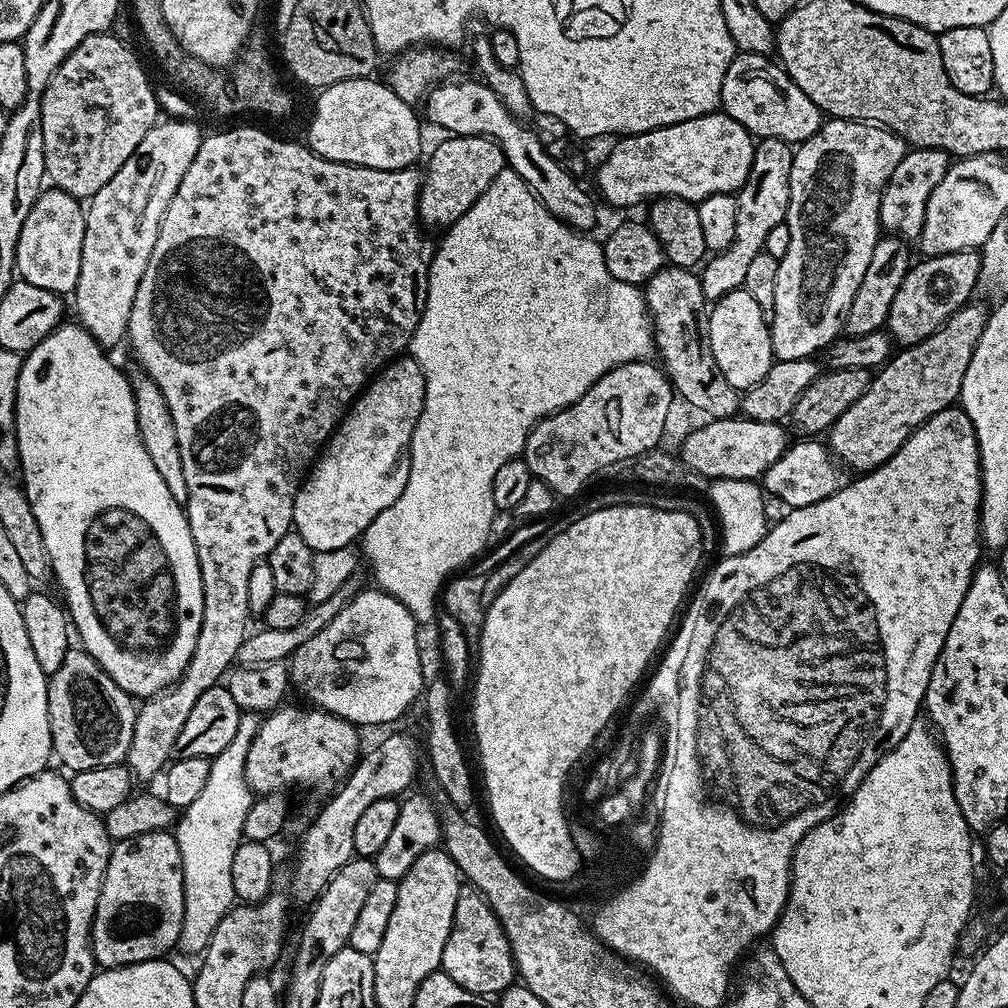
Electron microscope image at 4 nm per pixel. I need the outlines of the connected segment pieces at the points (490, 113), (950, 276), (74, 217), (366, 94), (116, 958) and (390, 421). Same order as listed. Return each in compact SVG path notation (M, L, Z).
M452 78L429 88L422 104L426 120L428 115L430 123L445 128L443 130L445 133L454 136L485 136L498 142L498 146L504 151L507 167L513 168L523 178L540 204L546 206L546 210L550 210L550 214L554 214L577 232L591 233L593 231L591 228L596 224L593 193L591 191L588 193L580 185L577 177L566 174L566 170L562 170L562 166L558 166L558 162L550 158L545 141L543 139L540 141L524 125L527 123L521 117L510 114L510 110L502 106L498 94L494 94L494 90L490 90L490 86L485 84L483 79L456 79Z
M979 251L924 256L921 261L921 264L913 263L909 267L906 278L902 278L898 294L894 294L894 303L890 306L886 331L900 346L917 344L930 338L930 334L937 332L958 309L969 303L977 291Z
M62 189L41 191L22 226L22 238L18 238L16 271L19 279L59 294L75 293L82 266L84 214L81 201Z
M376 78L347 80L323 89L316 100L316 109L312 112L312 121L308 124L307 147L317 152L322 158L339 164L353 164L359 168L374 170L398 170L411 168L420 156L420 120L417 109L398 98L387 83L376 81Z
M171 831L138 834L113 843L92 919L92 957L101 969L167 957L177 947L184 913L184 875Z
M408 354L381 368L366 390L356 397L294 498L292 528L302 534L313 552L355 545L370 522L386 506L398 502L398 494L406 490L412 435L425 398L422 366Z

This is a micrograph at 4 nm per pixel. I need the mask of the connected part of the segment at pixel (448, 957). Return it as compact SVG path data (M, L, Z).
M461 887L458 894L458 906L454 906L454 922L450 938L446 938L446 950L442 950L440 968L450 978L454 978L460 988L485 998L491 997L491 992L505 992L517 979L512 947L504 928L483 896L471 887Z

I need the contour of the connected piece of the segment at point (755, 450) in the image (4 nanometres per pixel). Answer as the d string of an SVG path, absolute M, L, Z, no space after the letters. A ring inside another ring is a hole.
M728 416L725 420L709 419L708 424L696 428L680 444L680 461L692 472L713 480L751 480L759 481L778 458L787 450L790 443L789 429L783 423L758 422ZM784 427L786 429L784 429ZM788 431L788 432L787 432Z

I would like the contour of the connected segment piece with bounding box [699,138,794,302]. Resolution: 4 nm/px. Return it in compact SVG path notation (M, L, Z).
M766 138L756 144L750 174L739 192L735 193L734 242L730 242L730 246L726 246L726 250L715 253L703 265L702 271L699 273L705 300L715 302L733 292L735 288L743 288L746 266L750 266L754 254L764 251L764 243L767 236L770 235L770 230L774 230L774 226L787 221L793 151L793 145L778 138Z

